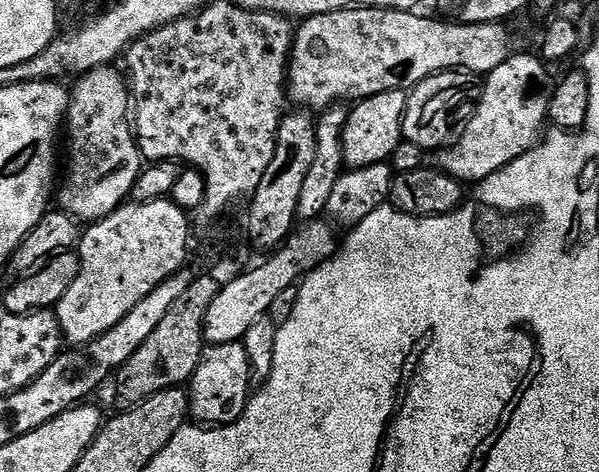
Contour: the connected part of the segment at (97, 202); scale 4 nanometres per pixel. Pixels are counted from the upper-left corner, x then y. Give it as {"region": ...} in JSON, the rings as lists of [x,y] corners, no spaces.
{"region":[[[108,65],[88,70],[69,91],[64,138],[70,141],[70,175],[56,198],[59,209],[86,224],[106,218],[123,205],[144,169],[132,125],[132,91],[123,71],[114,69],[118,68]]]}

